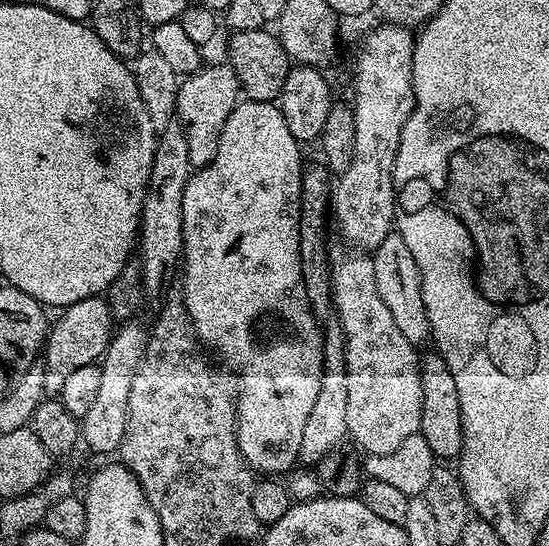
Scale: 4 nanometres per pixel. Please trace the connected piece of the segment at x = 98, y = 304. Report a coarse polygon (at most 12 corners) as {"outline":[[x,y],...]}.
{"outline":[[102,295],[49,326],[44,383],[58,394],[76,367],[101,362],[116,328]]}

